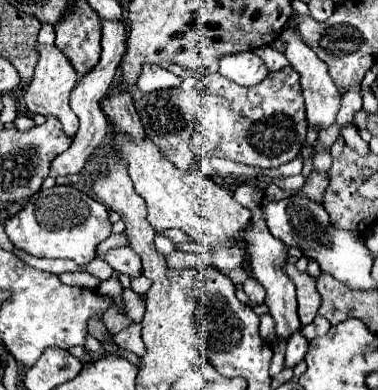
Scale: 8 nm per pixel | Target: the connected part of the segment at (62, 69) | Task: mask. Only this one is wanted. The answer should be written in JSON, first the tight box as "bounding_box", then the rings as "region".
{"bounding_box":[23,43,79,139],"region":[[[37,43],[35,49],[39,53],[39,63],[35,67],[31,83],[25,87],[25,95],[23,95],[25,107],[27,107],[27,111],[41,113],[45,117],[47,115],[57,115],[57,119],[63,125],[65,135],[71,135],[71,139],[73,139],[73,135],[77,133],[77,127],[79,127],[79,119],[77,119],[77,115],[69,107],[69,93],[75,87],[79,75],[73,69],[73,65],[69,63],[69,59],[55,45],[41,45],[41,43]]]}

